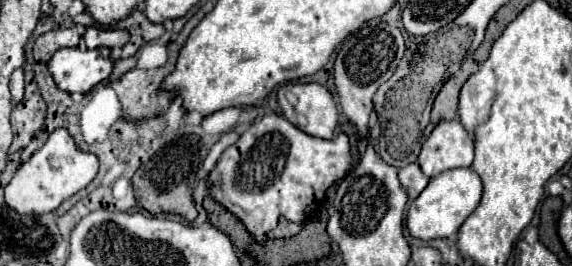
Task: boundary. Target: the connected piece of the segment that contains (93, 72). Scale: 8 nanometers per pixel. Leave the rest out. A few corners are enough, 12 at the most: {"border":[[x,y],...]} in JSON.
{"border":[[59,48],[59,90],[87,94],[109,78],[109,48]]}

